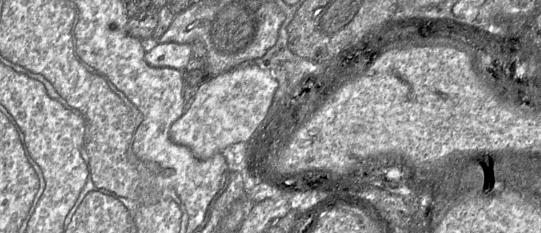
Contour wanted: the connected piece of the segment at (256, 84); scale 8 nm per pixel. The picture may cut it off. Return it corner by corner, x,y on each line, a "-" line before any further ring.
252,63
211,76
199,87
193,102
186,107
184,114
171,125
170,137
175,143
188,148
198,159
208,159
235,143
252,142
258,134
258,128
267,117
277,88
277,80
268,71

